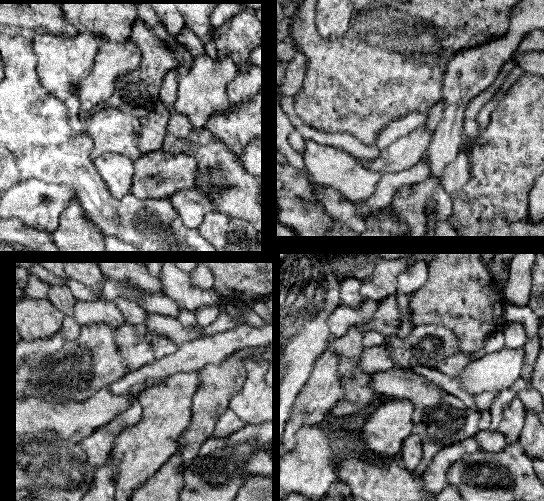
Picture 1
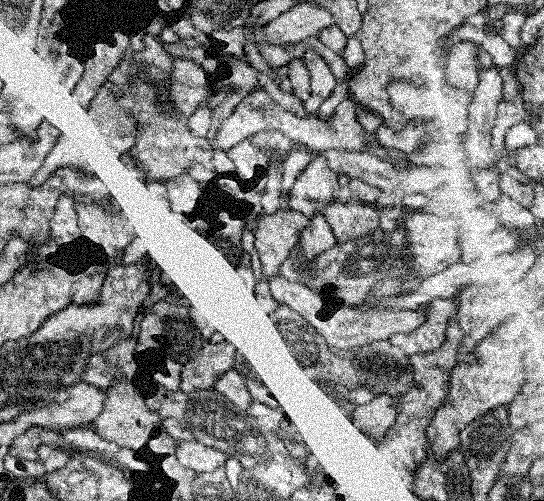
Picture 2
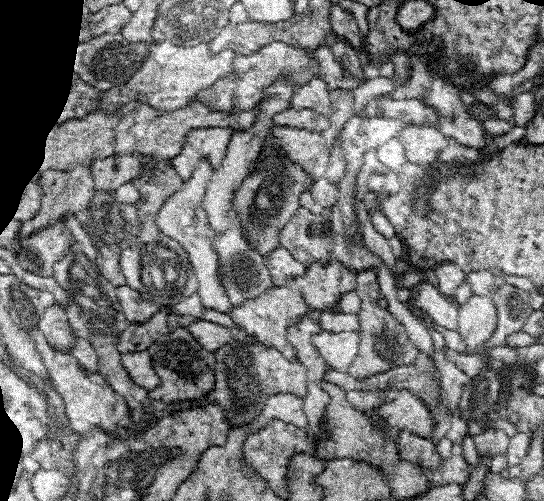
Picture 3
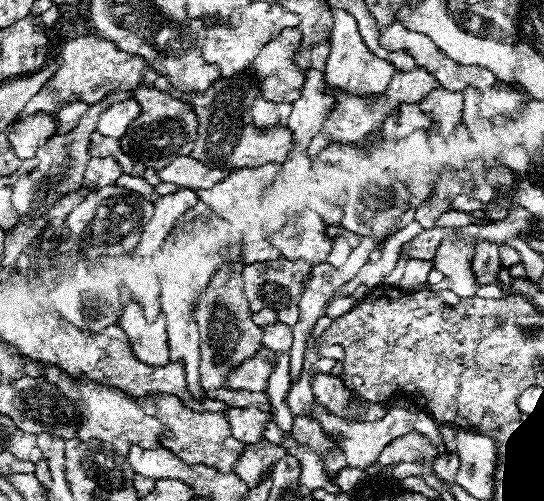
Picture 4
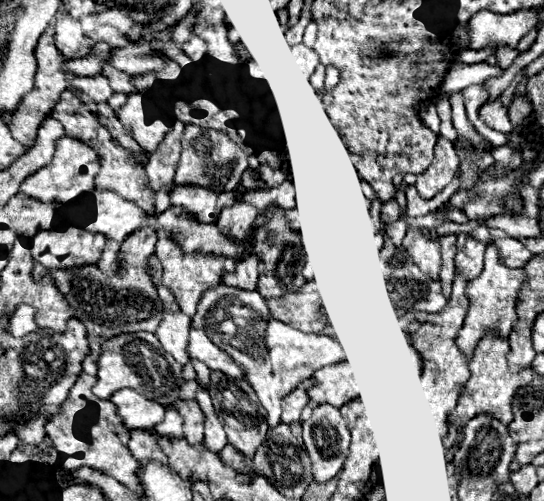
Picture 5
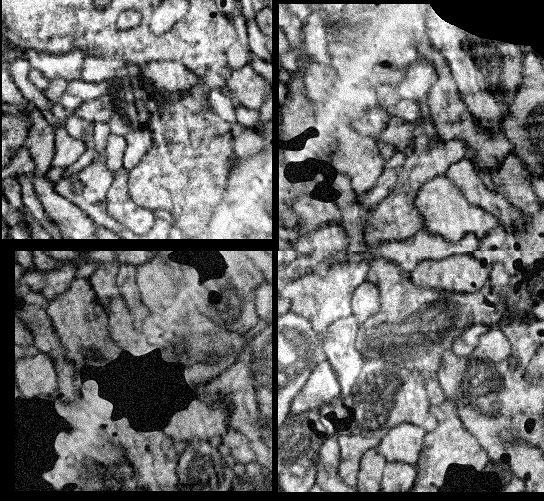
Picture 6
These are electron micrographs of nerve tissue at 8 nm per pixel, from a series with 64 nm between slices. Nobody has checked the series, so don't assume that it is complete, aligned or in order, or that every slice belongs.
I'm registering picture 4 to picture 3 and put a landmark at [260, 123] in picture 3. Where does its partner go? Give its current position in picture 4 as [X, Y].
[192, 382]

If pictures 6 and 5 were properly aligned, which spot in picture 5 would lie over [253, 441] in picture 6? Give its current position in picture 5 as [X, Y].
[281, 402]

